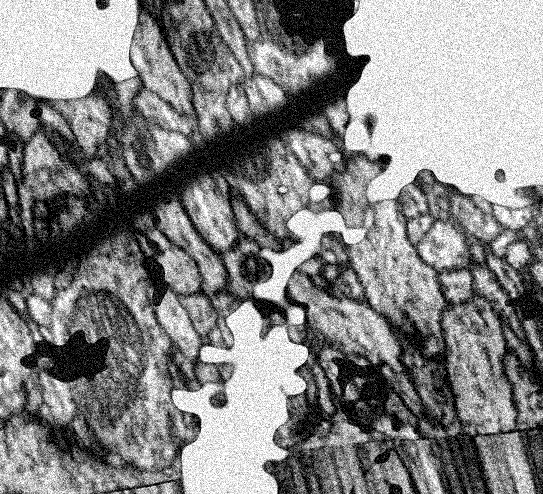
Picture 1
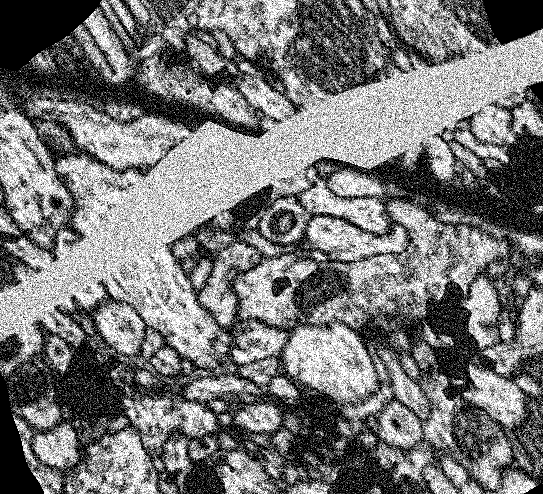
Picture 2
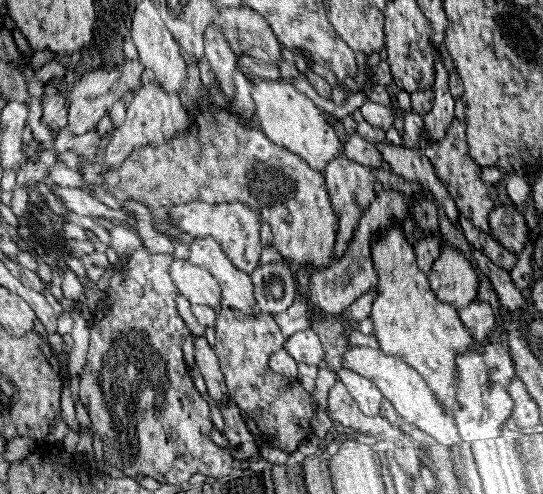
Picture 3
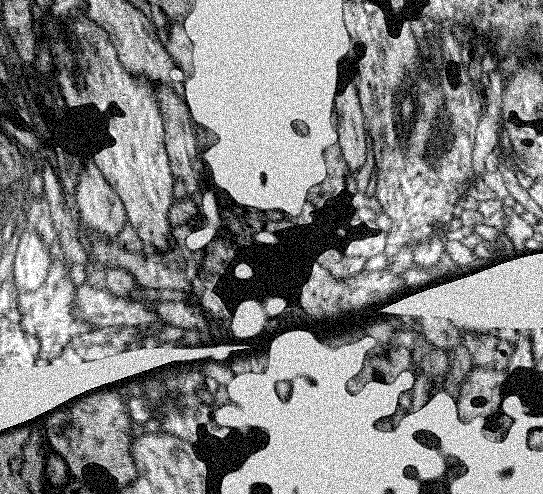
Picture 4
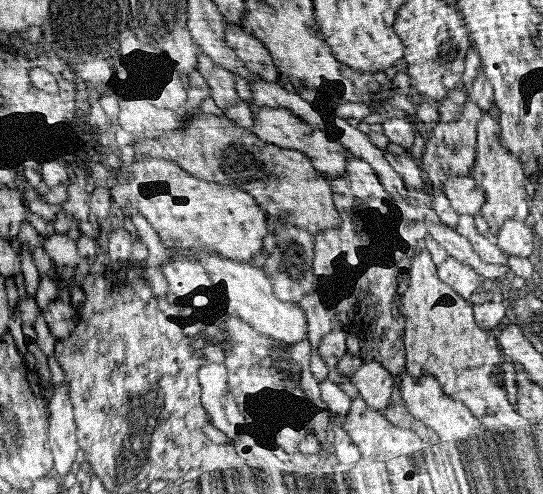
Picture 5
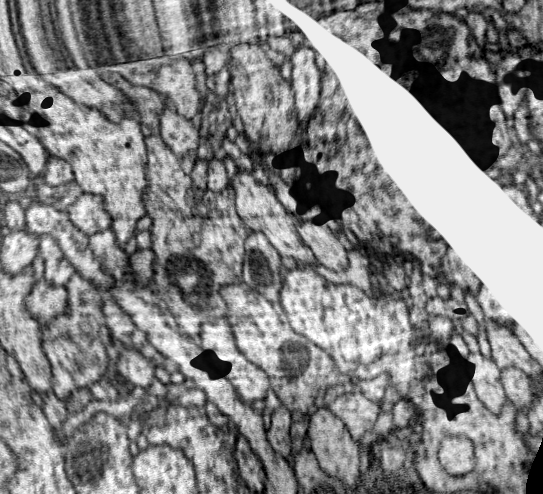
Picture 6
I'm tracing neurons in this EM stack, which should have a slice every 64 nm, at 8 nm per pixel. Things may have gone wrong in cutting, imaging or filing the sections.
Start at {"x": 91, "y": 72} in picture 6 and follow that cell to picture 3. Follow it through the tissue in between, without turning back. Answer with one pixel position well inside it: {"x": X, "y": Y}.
{"x": 414, "y": 402}

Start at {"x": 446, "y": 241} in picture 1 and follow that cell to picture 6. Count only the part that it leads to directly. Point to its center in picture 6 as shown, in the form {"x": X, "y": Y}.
{"x": 86, "y": 213}

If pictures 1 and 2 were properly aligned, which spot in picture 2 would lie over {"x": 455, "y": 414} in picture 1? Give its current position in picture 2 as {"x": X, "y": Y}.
{"x": 31, "y": 124}

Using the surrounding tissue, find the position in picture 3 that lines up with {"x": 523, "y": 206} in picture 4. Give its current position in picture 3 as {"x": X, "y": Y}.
{"x": 34, "y": 290}

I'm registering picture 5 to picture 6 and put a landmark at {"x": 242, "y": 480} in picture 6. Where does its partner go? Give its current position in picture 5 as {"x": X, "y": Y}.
{"x": 260, "y": 35}

